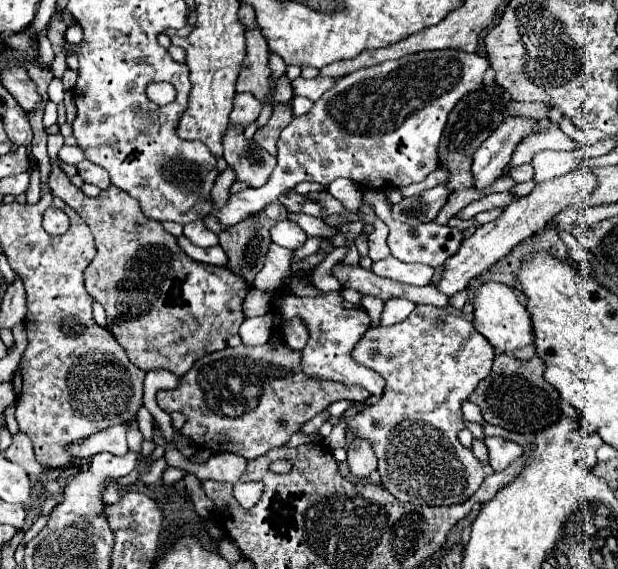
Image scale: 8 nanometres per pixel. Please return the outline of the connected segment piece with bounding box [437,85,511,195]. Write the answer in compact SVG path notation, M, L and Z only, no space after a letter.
M489 85L489 87L481 87L479 93L471 93L465 99L461 99L453 113L449 115L449 121L443 129L443 137L439 141L437 153L439 153L439 167L449 171L449 179L445 181L449 185L449 195L457 193L459 189L469 189L473 185L471 181L471 161L473 161L473 153L477 151L477 147L489 137L489 133L493 133L493 129L497 129L497 125L503 123L503 109L507 107L507 103L511 101L511 97L507 93L501 93L499 87Z

